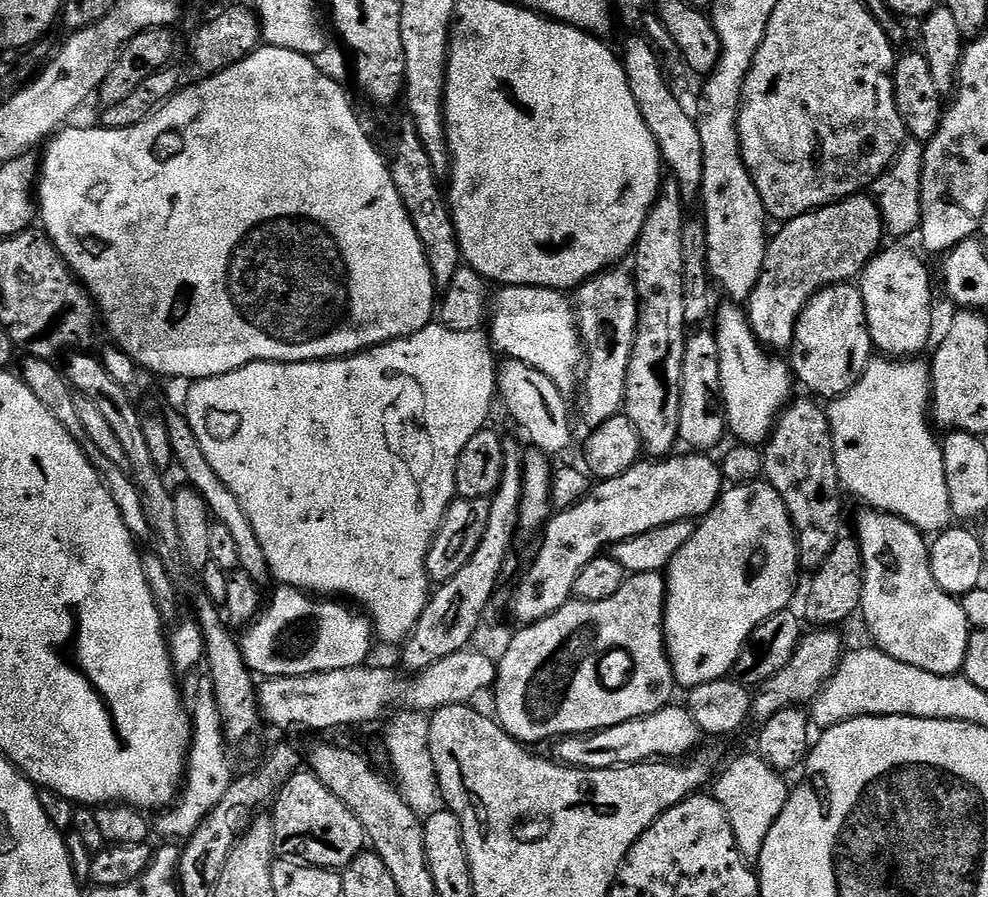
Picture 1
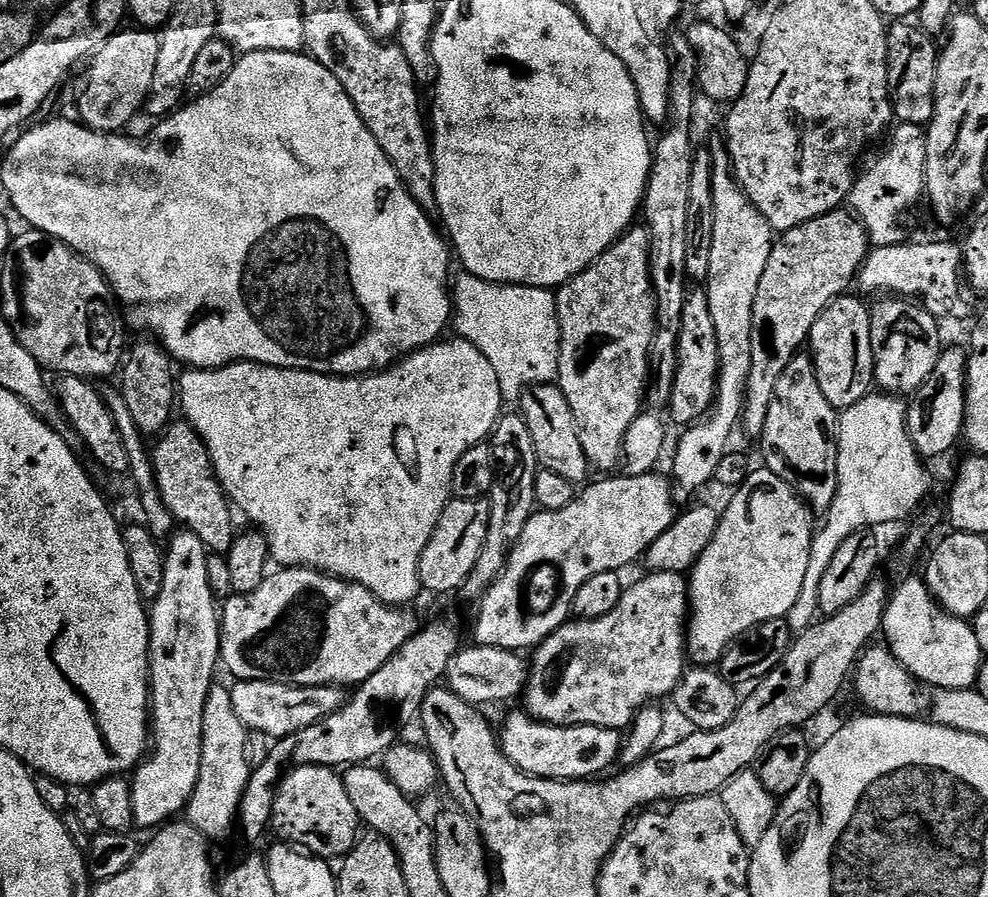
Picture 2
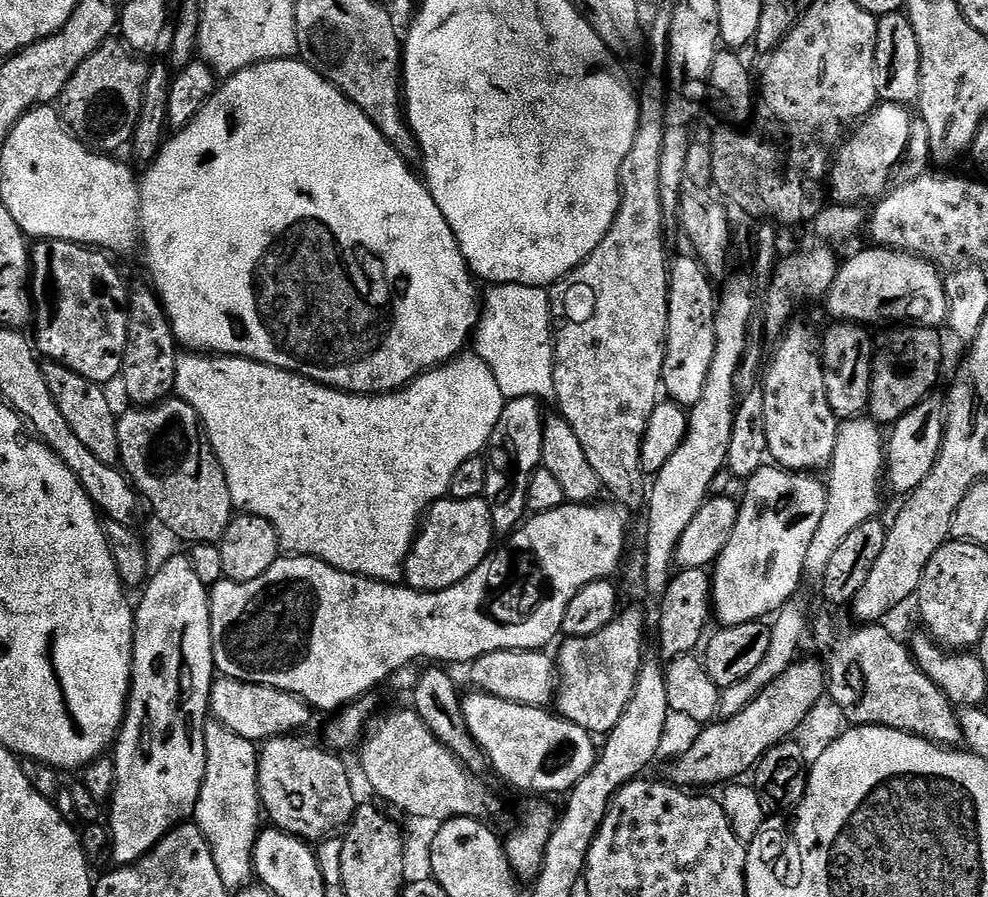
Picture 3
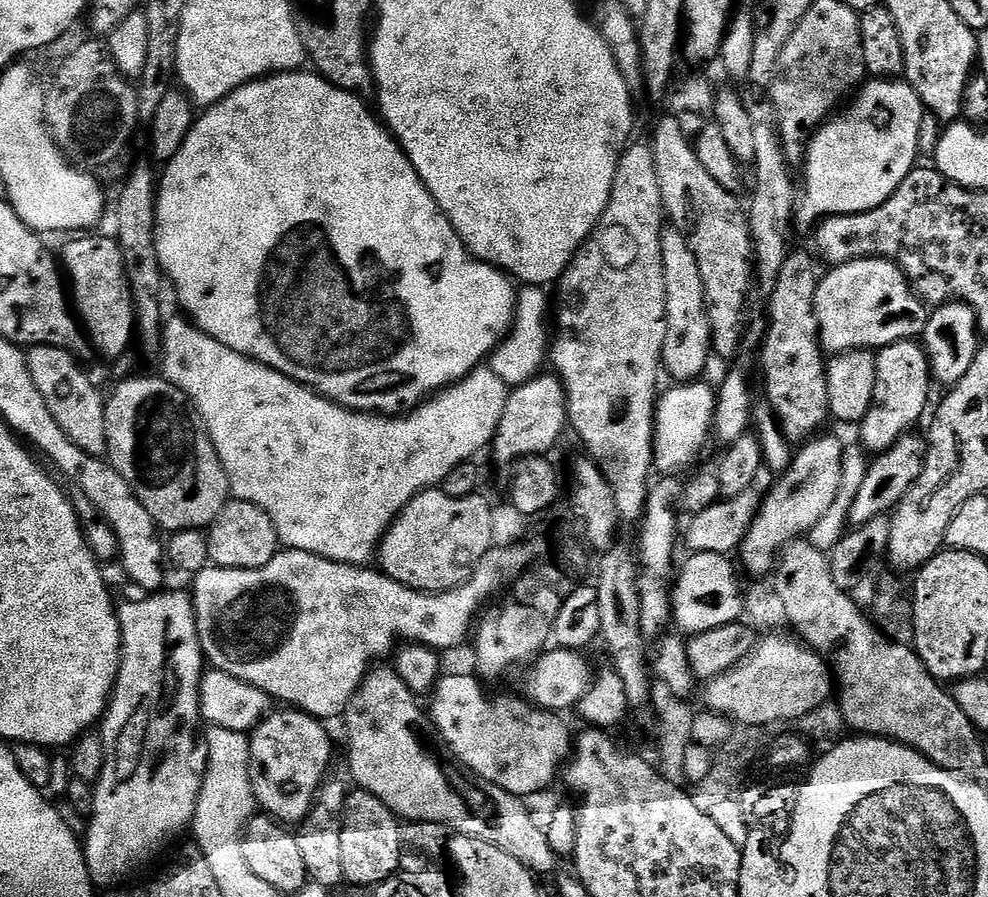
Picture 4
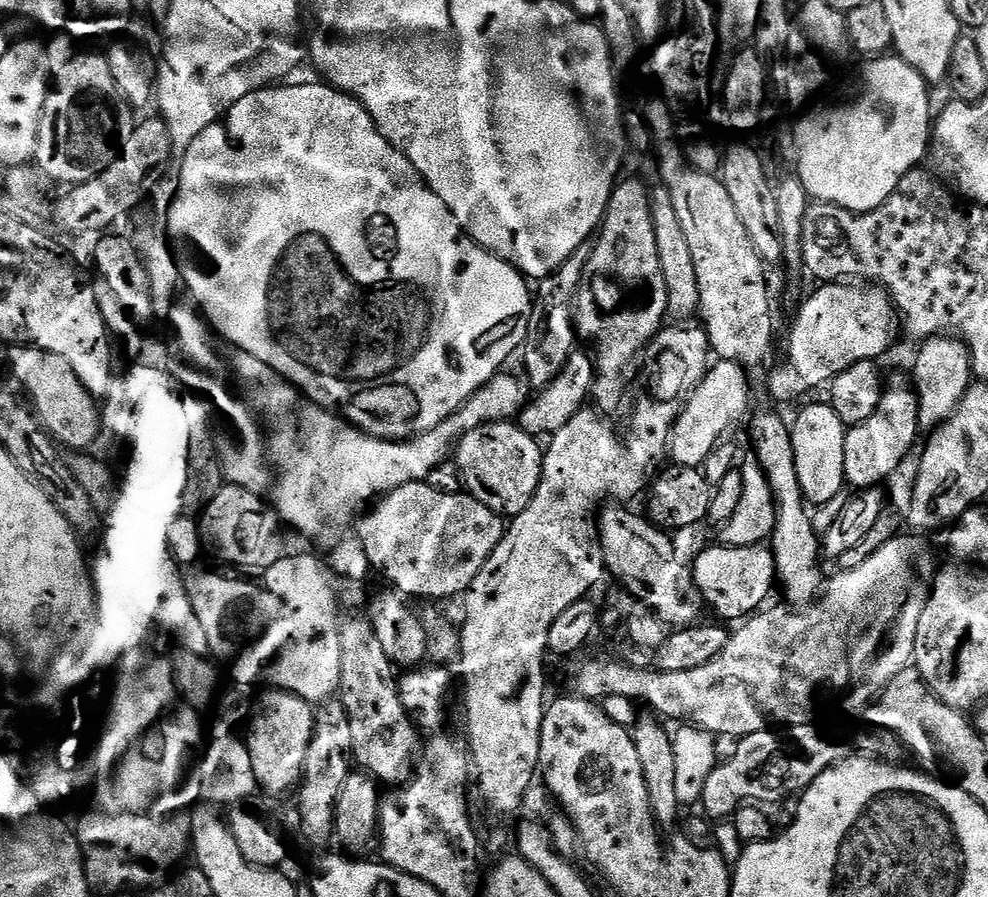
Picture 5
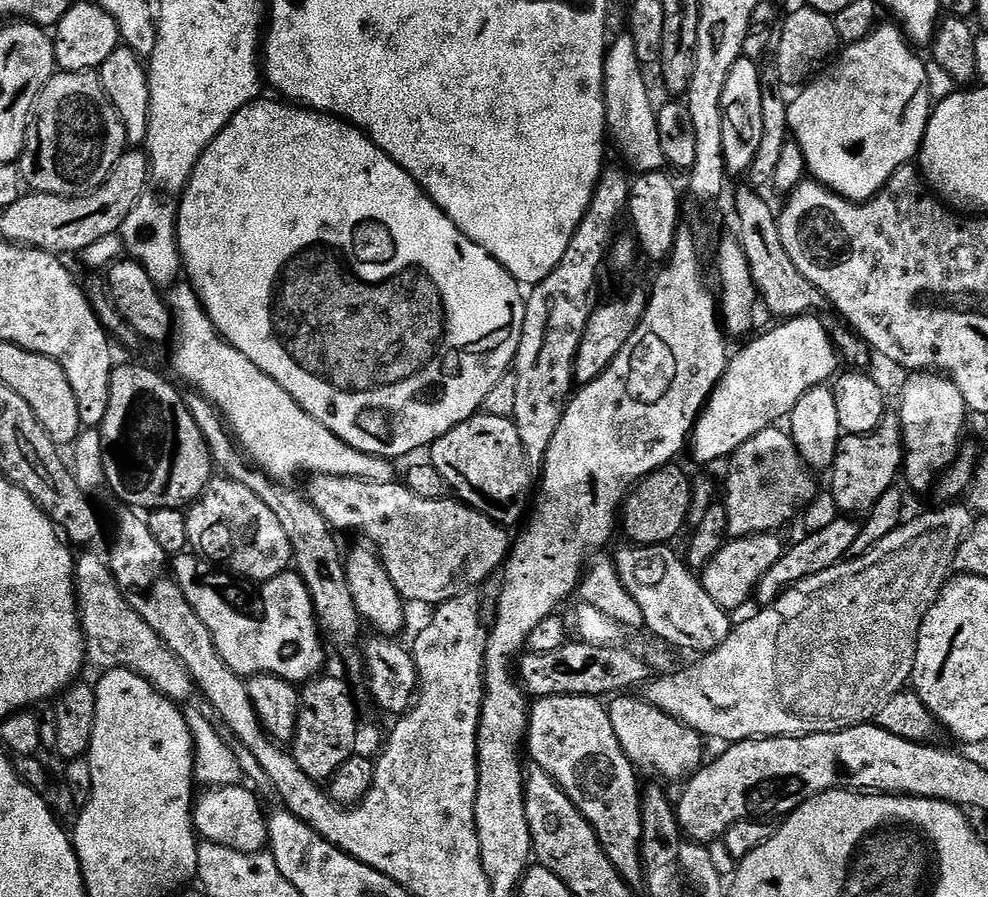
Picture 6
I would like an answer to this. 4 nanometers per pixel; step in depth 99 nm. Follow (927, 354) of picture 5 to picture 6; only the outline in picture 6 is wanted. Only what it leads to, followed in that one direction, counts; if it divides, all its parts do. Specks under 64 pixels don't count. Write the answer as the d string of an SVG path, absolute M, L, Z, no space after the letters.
M908 372L905 377L904 385L900 388L900 412L898 411L900 433L904 435L904 463L902 465L902 476L903 479L908 479L908 484L914 491L931 493L940 473L943 472L944 469L947 468L962 451L960 439L964 436L964 423L970 419L968 404L962 398L962 390L958 390L958 386L954 386L954 382L949 378L949 376L942 376L938 372Z

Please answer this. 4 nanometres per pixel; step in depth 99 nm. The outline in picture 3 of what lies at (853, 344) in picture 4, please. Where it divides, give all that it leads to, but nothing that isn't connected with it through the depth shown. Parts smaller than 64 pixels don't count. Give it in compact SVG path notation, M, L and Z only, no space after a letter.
M868 246L865 252L848 261L845 259L836 272L826 303L833 321L865 326L911 322L916 326L939 329L948 319L948 299L941 269L920 256L895 248Z

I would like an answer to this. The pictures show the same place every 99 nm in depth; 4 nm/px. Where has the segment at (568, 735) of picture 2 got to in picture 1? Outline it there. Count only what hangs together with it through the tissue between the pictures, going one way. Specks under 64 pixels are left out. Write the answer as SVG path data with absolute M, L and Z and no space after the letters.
M669 706L601 732L589 732L587 736L565 736L555 745L555 759L570 768L617 768L623 764L642 764L646 760L687 757L697 751L702 733L687 707L676 707Z

